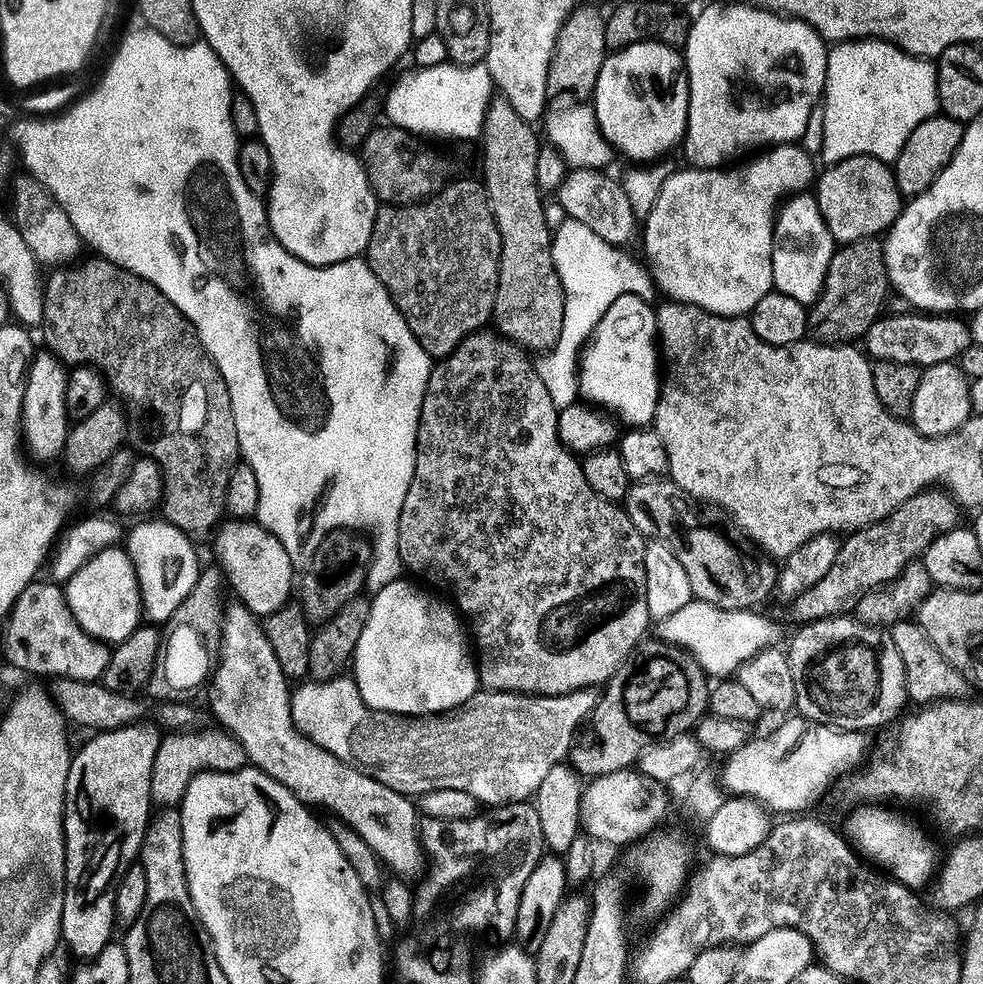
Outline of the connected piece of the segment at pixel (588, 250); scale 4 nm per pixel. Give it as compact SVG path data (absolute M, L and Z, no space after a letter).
M565 219L552 237L552 257L558 278L564 287L563 332L557 344L558 356L547 355L536 364L538 374L545 378L552 376L576 376L581 349L588 341L598 322L609 306L619 296L637 296L651 301L654 280L632 256L627 256L623 247L616 247L603 241L582 222Z

